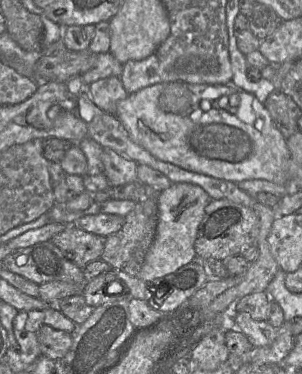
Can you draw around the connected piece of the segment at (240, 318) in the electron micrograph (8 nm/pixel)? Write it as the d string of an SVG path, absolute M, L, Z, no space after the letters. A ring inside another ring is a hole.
M232 312L229 325L245 334L253 347L265 347L278 337L278 329L267 321L254 320L248 313Z

